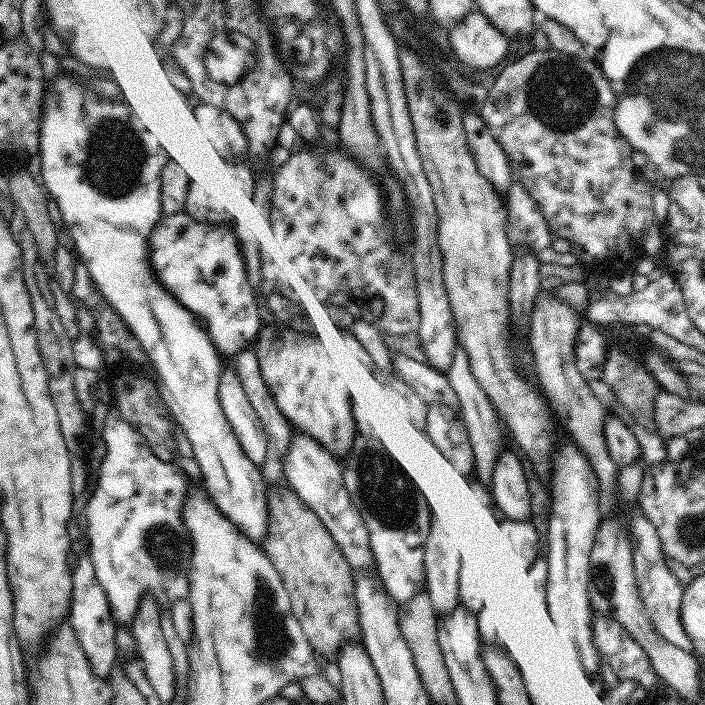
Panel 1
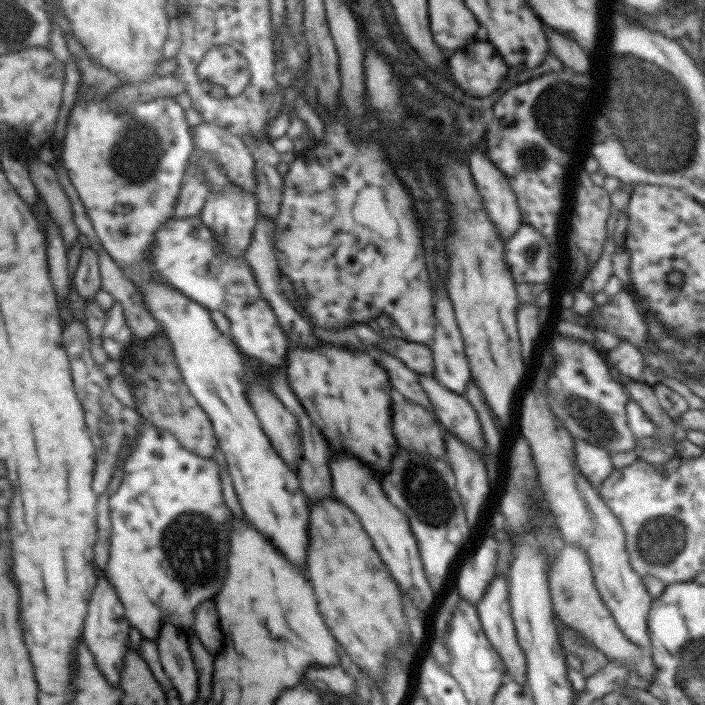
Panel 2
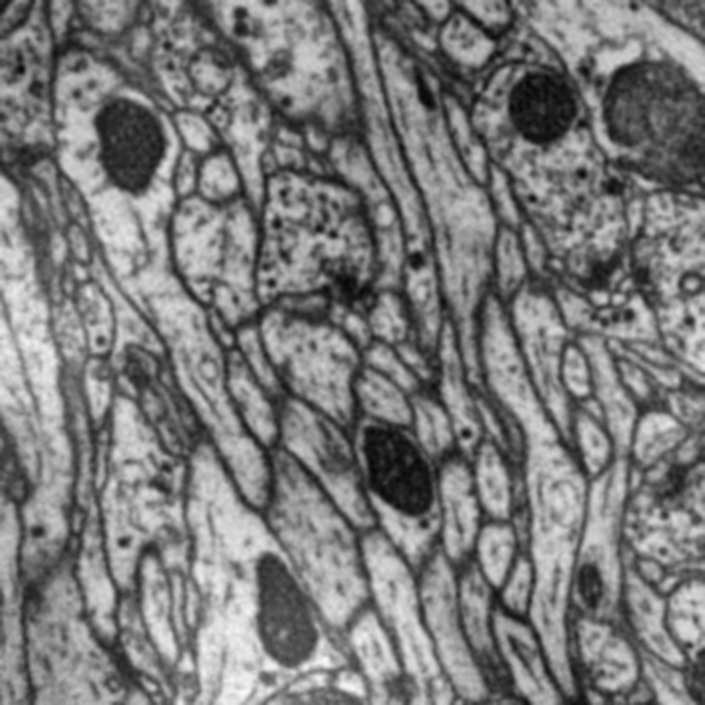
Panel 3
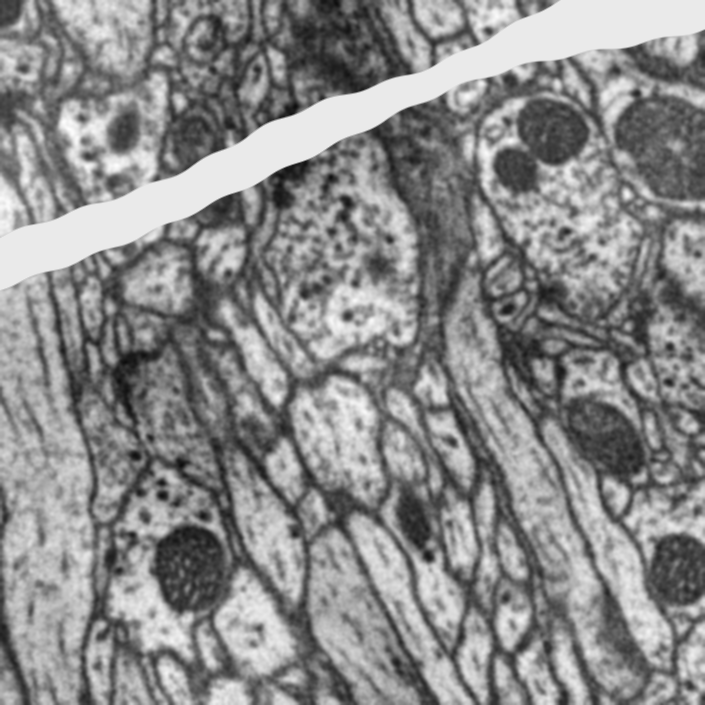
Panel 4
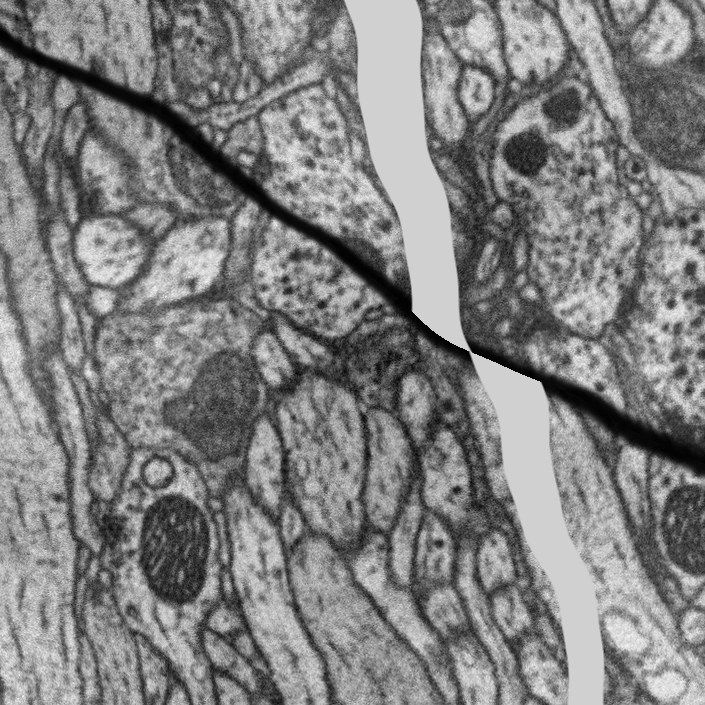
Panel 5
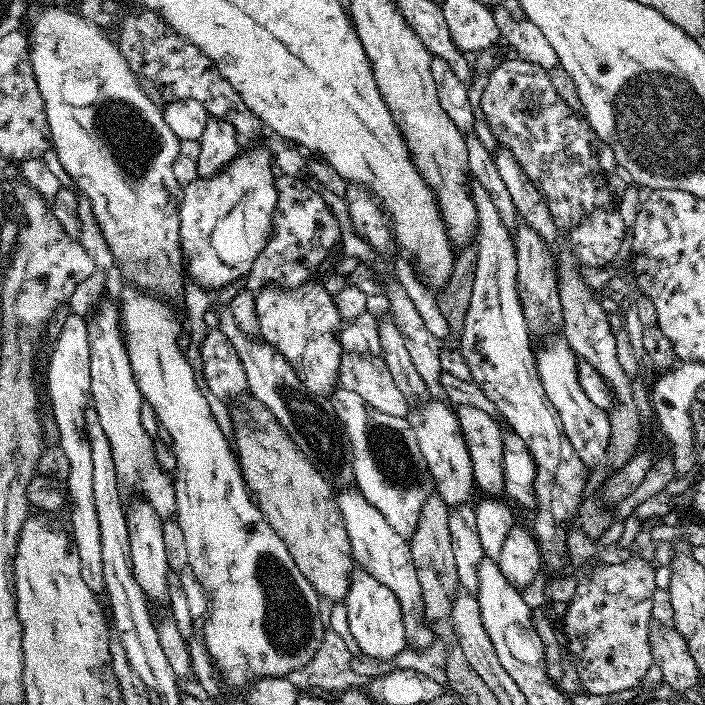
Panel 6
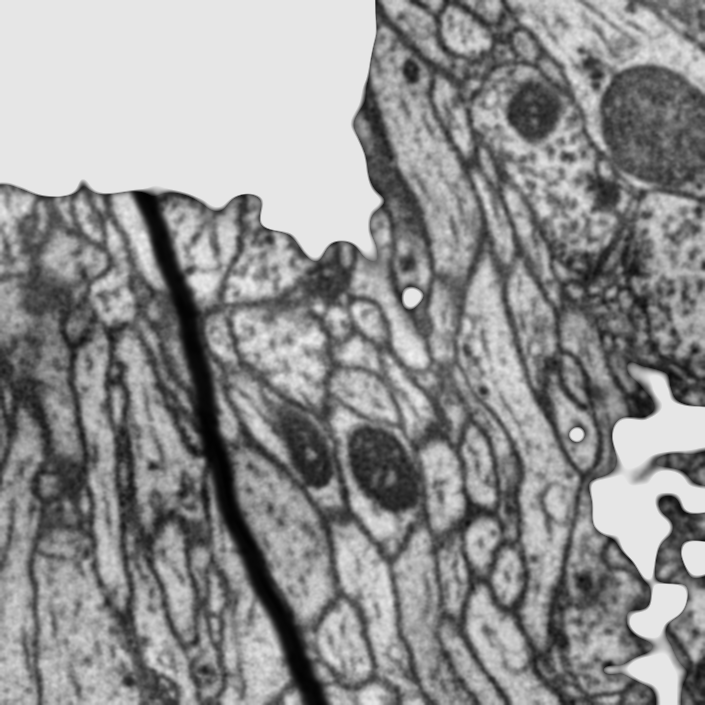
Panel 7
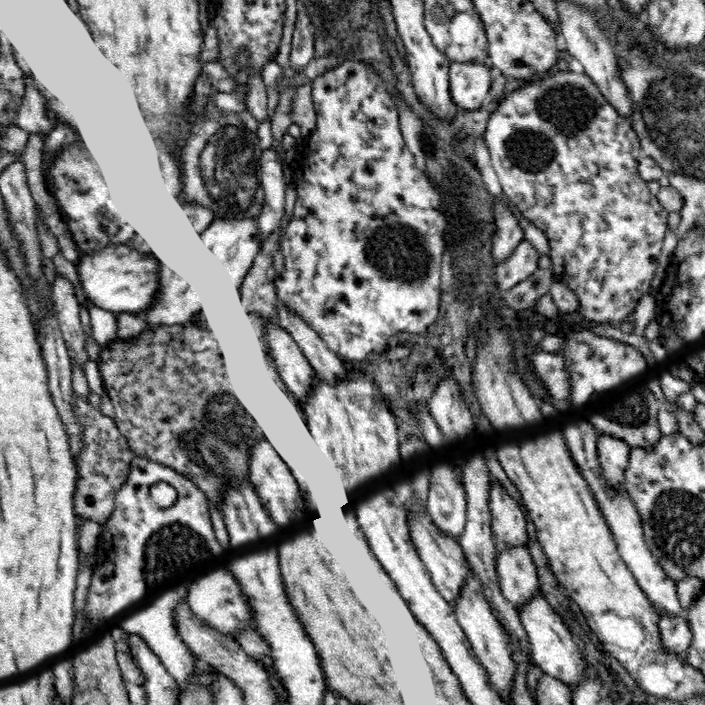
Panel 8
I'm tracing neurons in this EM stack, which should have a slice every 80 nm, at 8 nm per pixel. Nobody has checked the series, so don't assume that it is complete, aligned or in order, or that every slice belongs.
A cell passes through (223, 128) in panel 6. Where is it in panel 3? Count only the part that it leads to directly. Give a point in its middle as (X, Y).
(220, 181)

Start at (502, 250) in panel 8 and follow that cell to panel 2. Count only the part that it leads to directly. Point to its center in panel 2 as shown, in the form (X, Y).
(498, 200)

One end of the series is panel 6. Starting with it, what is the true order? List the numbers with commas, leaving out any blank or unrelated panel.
6, 7, 3, 1, 2, 4, 8, 5

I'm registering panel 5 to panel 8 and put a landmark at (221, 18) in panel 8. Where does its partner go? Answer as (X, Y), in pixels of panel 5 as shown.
(170, 49)

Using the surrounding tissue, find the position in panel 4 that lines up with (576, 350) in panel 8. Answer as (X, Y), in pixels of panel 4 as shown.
(552, 354)

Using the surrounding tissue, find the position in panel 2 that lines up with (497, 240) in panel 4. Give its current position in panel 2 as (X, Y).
(512, 225)

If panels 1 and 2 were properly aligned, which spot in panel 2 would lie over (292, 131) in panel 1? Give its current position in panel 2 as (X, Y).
(291, 145)

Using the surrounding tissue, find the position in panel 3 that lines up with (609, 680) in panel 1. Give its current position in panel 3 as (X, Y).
(594, 690)

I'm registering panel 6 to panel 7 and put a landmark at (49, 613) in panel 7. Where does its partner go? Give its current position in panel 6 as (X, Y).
(36, 617)

